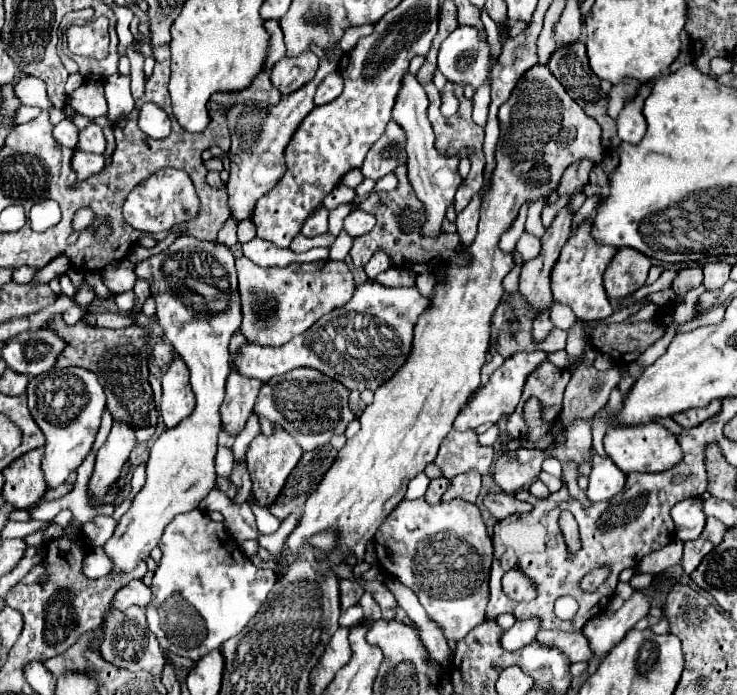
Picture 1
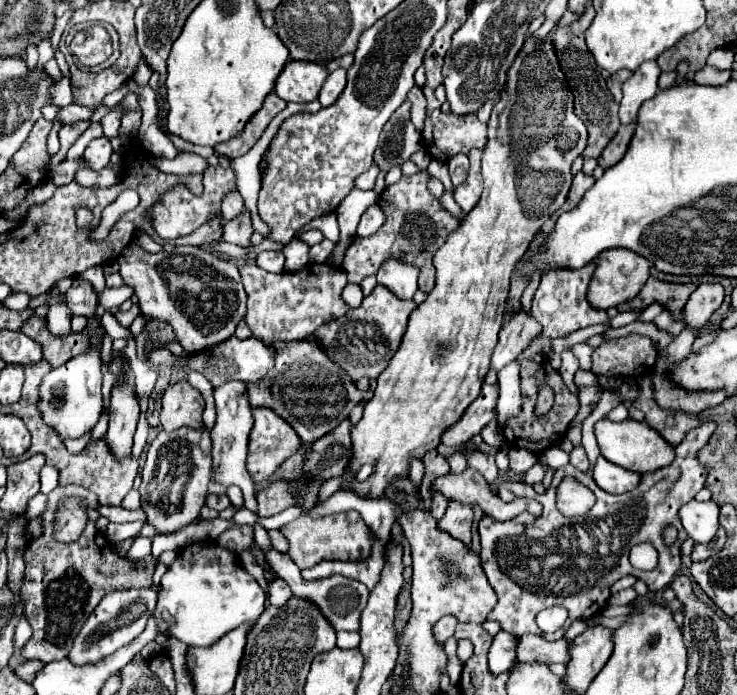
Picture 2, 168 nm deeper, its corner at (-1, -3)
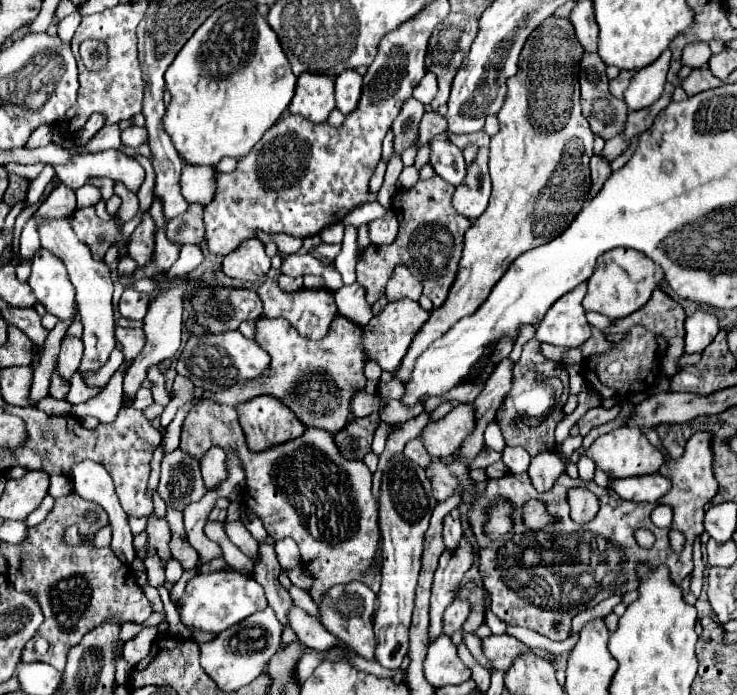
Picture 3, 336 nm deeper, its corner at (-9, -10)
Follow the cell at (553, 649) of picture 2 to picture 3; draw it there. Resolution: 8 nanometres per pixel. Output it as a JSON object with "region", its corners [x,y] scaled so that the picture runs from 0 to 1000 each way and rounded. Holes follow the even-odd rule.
{"region":[[[665,914],[659,919],[654,919],[654,937],[659,937],[659,945],[665,948],[665,960],[670,965],[684,965],[695,957],[695,951],[700,948],[700,942],[708,942],[711,937],[722,937],[738,948],[749,948],[752,942],[735,934],[719,934],[711,925],[706,925],[703,919],[692,917],[692,914]]]}

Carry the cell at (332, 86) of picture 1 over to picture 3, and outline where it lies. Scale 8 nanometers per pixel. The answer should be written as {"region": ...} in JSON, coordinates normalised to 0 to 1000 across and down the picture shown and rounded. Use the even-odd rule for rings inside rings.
{"region":[[[478,99],[464,102],[456,111],[456,154],[464,160],[464,165],[475,165],[483,157],[488,137],[491,137],[491,108],[486,108]]]}

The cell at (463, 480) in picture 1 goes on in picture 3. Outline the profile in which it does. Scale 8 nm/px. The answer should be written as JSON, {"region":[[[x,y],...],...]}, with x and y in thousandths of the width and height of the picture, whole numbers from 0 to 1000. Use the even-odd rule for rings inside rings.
{"region":[[[632,776],[624,778],[624,787],[616,796],[602,793],[597,799],[597,810],[586,839],[586,859],[583,859],[583,908],[581,908],[583,922],[581,925],[586,925],[600,911],[600,882],[616,865],[627,827],[640,813],[640,799],[643,799],[643,787],[635,784]]]}

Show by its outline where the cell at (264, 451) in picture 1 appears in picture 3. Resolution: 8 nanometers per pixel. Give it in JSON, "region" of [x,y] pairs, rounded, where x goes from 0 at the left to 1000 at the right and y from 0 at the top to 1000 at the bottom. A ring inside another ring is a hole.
{"region":[[[350,568],[350,574],[339,580],[326,580],[320,591],[336,643],[347,652],[407,629],[415,617],[415,612],[404,609],[404,600],[369,568]]]}

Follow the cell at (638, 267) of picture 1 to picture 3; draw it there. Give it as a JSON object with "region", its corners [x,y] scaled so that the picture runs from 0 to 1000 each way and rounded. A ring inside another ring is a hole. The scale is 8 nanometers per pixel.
{"region":[[[847,355],[828,358],[811,373],[809,390],[798,401],[798,422],[790,439],[795,447],[809,447],[828,459],[841,459],[874,442],[885,419],[893,413],[893,404],[896,404],[893,384],[882,370],[871,367],[868,361],[847,358]]]}

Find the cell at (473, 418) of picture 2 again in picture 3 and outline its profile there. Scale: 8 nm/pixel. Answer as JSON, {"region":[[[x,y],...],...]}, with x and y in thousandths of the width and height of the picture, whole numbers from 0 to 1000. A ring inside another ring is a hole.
{"region":[[[627,580],[597,606],[586,606],[573,620],[573,637],[586,660],[600,660],[624,646],[627,635],[643,620],[643,586]]]}

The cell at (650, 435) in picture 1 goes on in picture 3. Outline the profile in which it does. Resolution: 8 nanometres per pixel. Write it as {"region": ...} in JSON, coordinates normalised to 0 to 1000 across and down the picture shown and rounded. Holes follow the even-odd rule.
{"region":[[[841,614],[822,626],[814,626],[798,646],[795,655],[817,675],[828,689],[847,689],[860,683],[879,683],[890,681],[901,669],[901,655],[879,635],[879,629],[860,614]]]}

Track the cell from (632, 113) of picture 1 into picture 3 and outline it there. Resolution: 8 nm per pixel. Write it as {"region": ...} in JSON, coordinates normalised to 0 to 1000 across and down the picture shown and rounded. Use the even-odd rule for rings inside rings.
{"region":[[[904,71],[882,96],[874,96],[871,102],[863,102],[860,114],[852,122],[852,131],[847,134],[847,145],[852,148],[855,160],[866,160],[874,154],[882,154],[893,140],[898,137],[906,91],[909,91],[909,71]]]}

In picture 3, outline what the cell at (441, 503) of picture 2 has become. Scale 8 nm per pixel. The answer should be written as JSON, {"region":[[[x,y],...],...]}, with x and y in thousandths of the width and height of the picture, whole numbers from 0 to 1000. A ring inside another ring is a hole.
{"region":[[[621,732],[611,735],[602,747],[602,784],[611,796],[621,790],[621,781],[627,776],[627,755],[624,755],[624,738]]]}

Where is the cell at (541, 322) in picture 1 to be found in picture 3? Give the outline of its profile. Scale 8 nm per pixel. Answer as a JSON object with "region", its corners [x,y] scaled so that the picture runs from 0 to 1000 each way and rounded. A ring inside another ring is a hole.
{"region":[[[795,407],[757,430],[741,450],[738,462],[727,471],[727,488],[733,494],[760,499],[787,499],[801,485],[801,468],[792,456],[790,430],[795,424]]]}

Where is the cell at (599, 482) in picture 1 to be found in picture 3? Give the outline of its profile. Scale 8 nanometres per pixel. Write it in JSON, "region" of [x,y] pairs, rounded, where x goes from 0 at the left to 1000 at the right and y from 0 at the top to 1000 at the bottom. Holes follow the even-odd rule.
{"region":[[[896,681],[830,689],[828,704],[833,704],[844,718],[852,721],[893,721],[898,718],[898,712],[909,706],[909,689],[904,689]]]}

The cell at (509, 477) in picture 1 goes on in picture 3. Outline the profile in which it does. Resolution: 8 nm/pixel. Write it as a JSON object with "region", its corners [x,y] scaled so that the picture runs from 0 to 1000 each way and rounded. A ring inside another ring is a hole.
{"region":[[[687,640],[681,646],[681,666],[695,678],[695,681],[708,681],[719,669],[719,655],[708,643],[692,643]]]}

